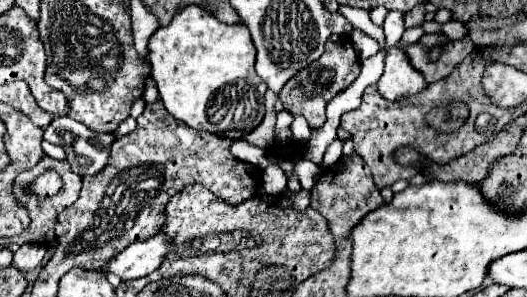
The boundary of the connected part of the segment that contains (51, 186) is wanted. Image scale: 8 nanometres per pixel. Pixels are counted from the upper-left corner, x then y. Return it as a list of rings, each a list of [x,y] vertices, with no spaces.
[[[45,169],[31,185],[29,185],[29,193],[35,197],[53,197],[59,195],[63,189],[63,181],[59,177],[57,171],[53,169]]]

